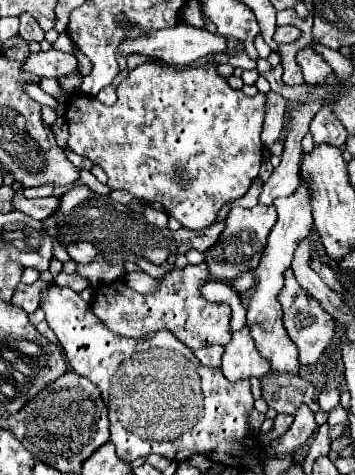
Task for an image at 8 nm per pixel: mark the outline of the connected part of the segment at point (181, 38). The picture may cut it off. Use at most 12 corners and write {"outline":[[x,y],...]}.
{"outline":[[178,24],[128,38],[116,56],[190,64],[226,50],[224,36]]}

